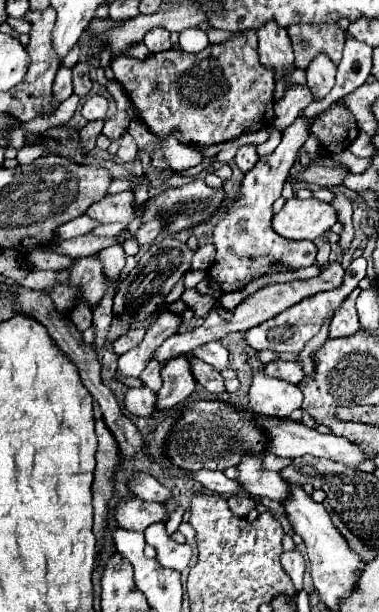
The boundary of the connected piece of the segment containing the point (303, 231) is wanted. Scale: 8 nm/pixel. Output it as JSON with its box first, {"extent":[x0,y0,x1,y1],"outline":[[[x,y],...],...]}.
{"extent":[274,197,338,239],"outline":[[[292,197],[274,215],[274,231],[286,239],[316,239],[338,221],[330,203]]]}

